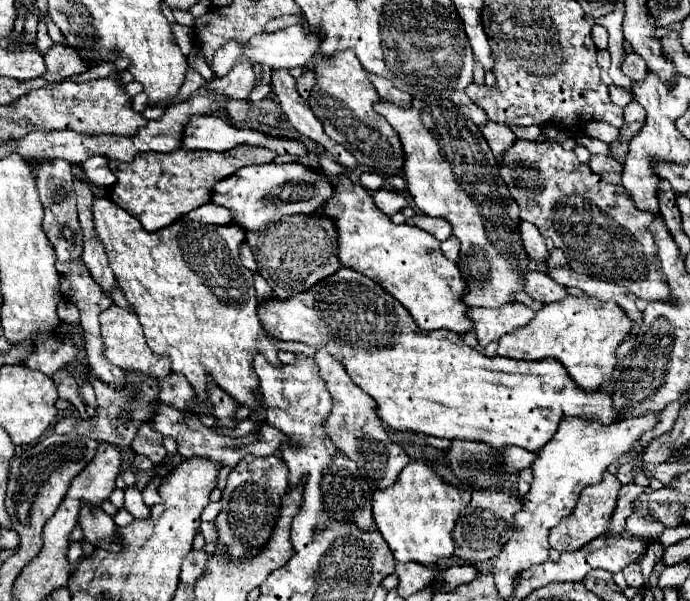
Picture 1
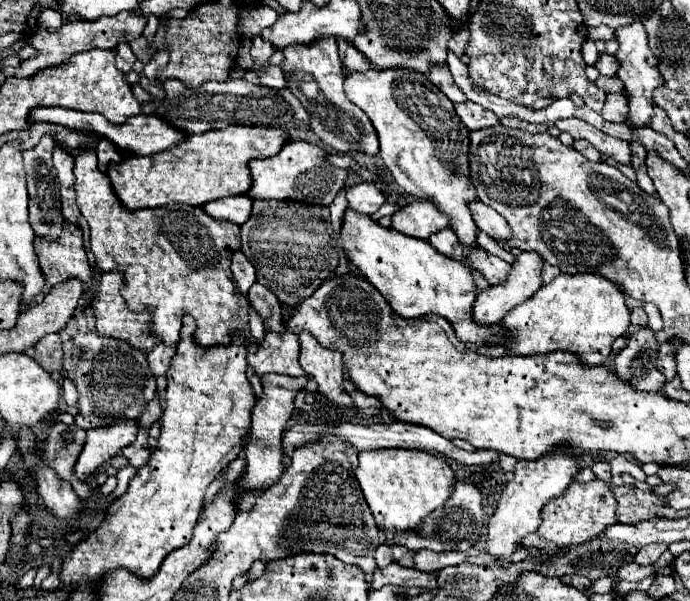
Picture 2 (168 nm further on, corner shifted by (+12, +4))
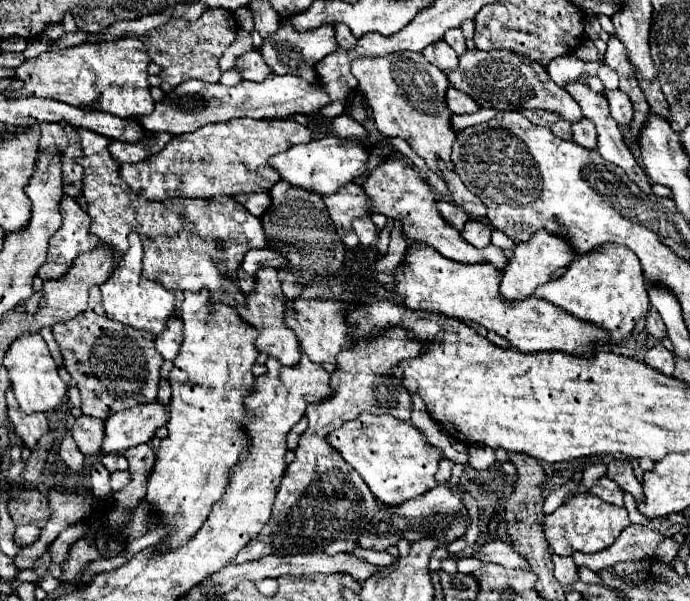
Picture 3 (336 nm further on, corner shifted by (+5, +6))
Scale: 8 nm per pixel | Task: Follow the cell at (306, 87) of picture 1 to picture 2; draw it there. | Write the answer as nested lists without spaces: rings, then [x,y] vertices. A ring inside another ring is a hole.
[[[254,66],[254,70],[258,72],[262,86],[278,88],[278,90],[280,90],[280,88],[286,88],[286,78],[284,78],[284,72],[282,72],[280,66],[270,66],[268,70],[258,70],[258,68]]]

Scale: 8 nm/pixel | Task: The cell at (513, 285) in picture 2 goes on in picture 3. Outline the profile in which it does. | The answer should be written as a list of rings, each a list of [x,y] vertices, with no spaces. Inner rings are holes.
[[[543,230],[535,232],[535,236],[527,240],[527,244],[517,244],[513,252],[515,256],[507,264],[501,280],[501,294],[507,300],[521,300],[531,296],[537,286],[549,282],[551,272],[555,272],[557,268],[565,268],[575,260],[575,256],[571,256],[571,248],[567,248],[567,240],[559,240],[559,236],[551,236]]]

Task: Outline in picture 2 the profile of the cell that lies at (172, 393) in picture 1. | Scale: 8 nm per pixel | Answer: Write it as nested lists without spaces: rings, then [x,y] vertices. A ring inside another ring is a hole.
[[[158,344],[150,354],[148,354],[148,364],[152,374],[158,376],[166,376],[170,370],[170,360],[174,356],[174,348],[168,348],[164,344]]]

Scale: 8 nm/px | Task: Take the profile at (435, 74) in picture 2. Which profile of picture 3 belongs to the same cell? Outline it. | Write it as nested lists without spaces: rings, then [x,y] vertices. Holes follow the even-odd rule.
[[[437,40],[435,44],[427,46],[423,50],[423,56],[441,70],[453,70],[453,68],[457,68],[457,62],[459,62],[455,50],[445,40]]]

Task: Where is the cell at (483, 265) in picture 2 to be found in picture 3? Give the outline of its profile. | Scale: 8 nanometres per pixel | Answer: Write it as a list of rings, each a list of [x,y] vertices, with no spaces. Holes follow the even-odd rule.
[[[397,158],[385,160],[377,170],[373,170],[365,178],[361,188],[367,192],[367,198],[371,200],[371,214],[383,214],[391,220],[401,222],[403,236],[409,240],[409,246],[415,242],[425,242],[427,246],[441,252],[441,256],[451,258],[455,262],[463,262],[463,264],[489,262],[489,264],[495,264],[497,268],[505,270],[507,258],[503,256],[501,248],[497,248],[493,244],[489,244],[483,250],[473,248],[471,244],[467,244],[463,240],[463,236],[455,228],[451,228],[451,224],[447,224],[443,220],[443,216],[439,216],[439,210],[435,208],[437,198],[435,198],[433,190],[405,160],[401,160],[401,158],[399,160]]]

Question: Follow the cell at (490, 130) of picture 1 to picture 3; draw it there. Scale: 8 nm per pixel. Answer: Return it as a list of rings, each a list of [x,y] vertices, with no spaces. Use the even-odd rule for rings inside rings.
[[[451,86],[447,88],[447,106],[451,108],[453,114],[469,114],[469,112],[481,110],[475,100],[471,100],[467,94],[463,94]]]

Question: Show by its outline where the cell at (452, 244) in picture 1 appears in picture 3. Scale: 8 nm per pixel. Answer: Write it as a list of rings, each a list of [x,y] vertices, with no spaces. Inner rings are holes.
[[[469,220],[461,232],[461,236],[473,244],[475,248],[485,248],[491,244],[491,228],[487,222],[479,222],[479,220]]]

